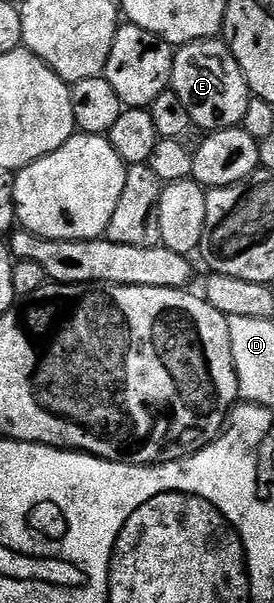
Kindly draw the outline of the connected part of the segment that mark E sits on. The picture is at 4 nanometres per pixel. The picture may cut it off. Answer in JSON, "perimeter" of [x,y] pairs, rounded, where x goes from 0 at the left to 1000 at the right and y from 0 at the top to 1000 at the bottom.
{"perimeter":[[[814,63],[726,65],[668,73],[628,93],[628,136],[620,149],[650,154],[664,174],[701,196],[704,212],[770,221],[872,211],[898,194],[898,174],[912,163],[905,136]]]}

